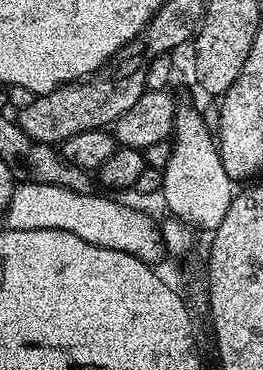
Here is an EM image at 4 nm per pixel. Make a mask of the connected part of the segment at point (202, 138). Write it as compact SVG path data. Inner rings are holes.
M182 107L175 113L171 131L171 154L162 169L160 198L168 206L173 217L193 229L213 232L224 220L228 205L235 195L234 180L224 171L218 145L205 122L188 108Z

